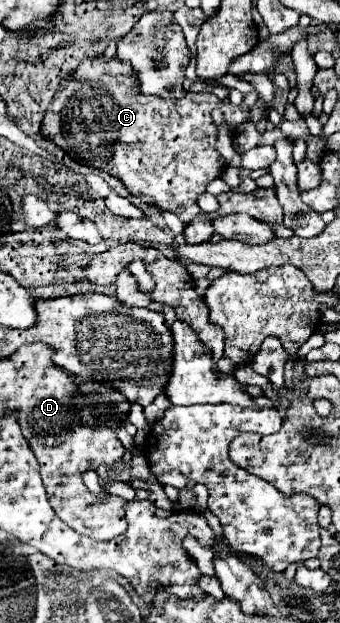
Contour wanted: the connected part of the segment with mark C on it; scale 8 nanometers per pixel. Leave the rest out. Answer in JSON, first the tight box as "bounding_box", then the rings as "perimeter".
{"bounding_box":[41,56,265,224],"perimeter":[[[103,56],[85,58],[77,70],[61,80],[61,88],[57,90],[51,106],[45,110],[41,120],[41,138],[55,142],[61,150],[65,150],[75,162],[91,168],[105,170],[107,174],[119,178],[125,188],[139,196],[145,204],[155,206],[159,210],[169,210],[179,216],[183,224],[191,224],[193,218],[201,212],[197,206],[197,196],[205,192],[205,186],[219,178],[225,170],[225,160],[217,152],[217,128],[211,118],[211,110],[219,108],[225,116],[225,122],[231,132],[245,122],[257,124],[265,114],[265,104],[259,100],[251,108],[233,106],[221,102],[215,94],[185,94],[181,100],[165,100],[159,96],[143,96],[141,88],[137,88],[137,76],[133,76],[133,66],[125,64],[117,58],[105,60]]]}

